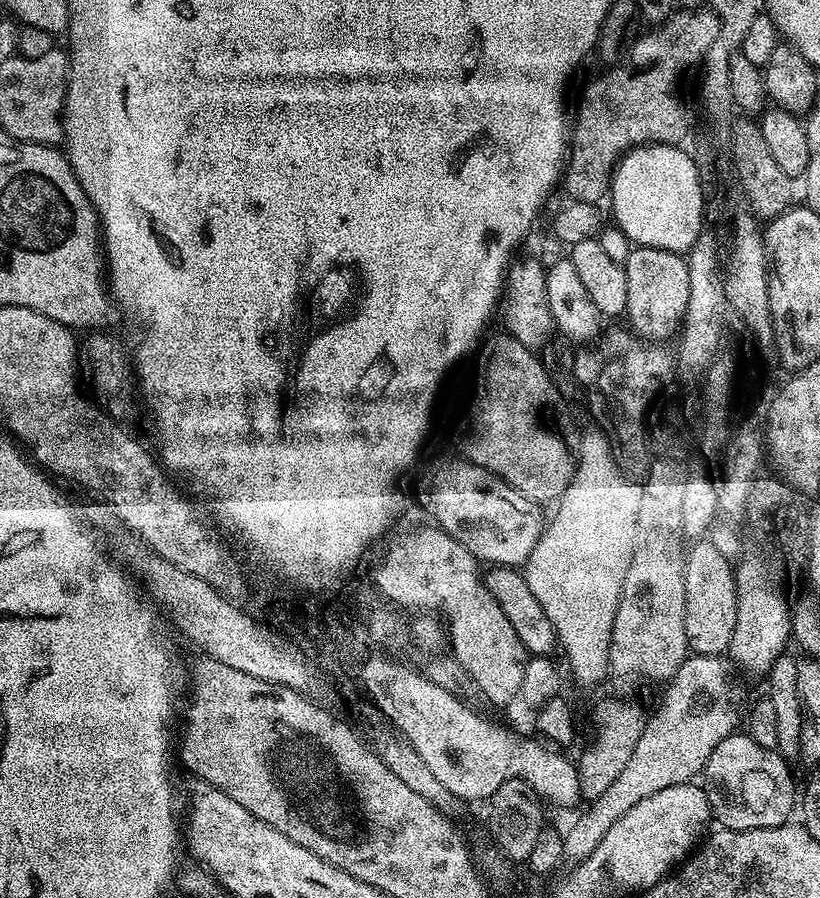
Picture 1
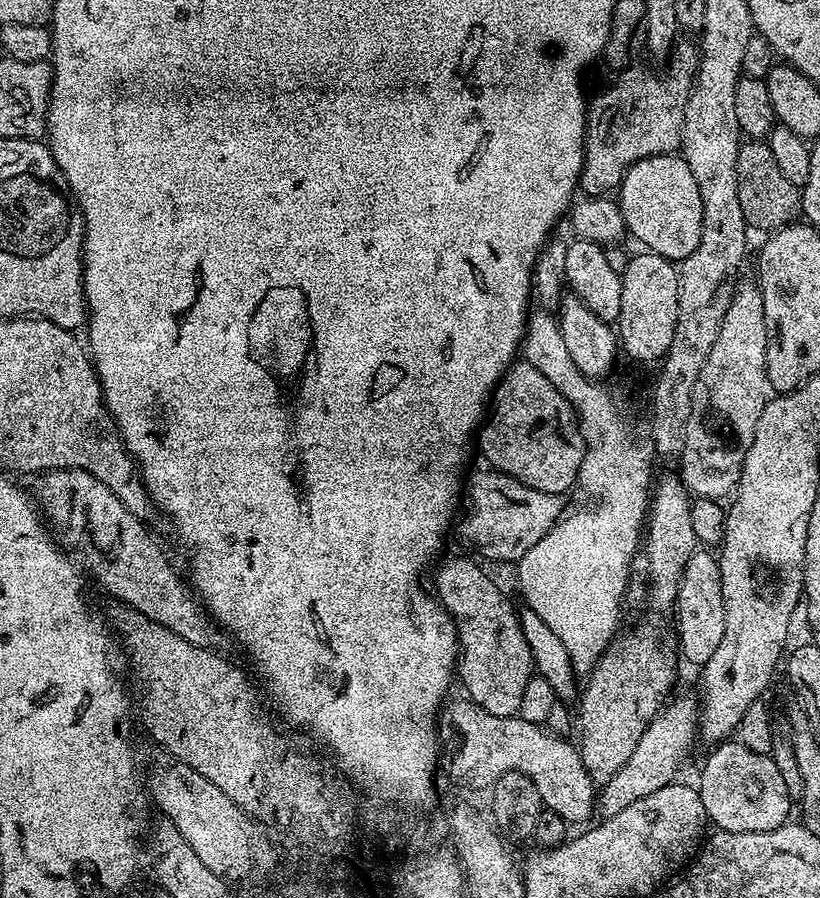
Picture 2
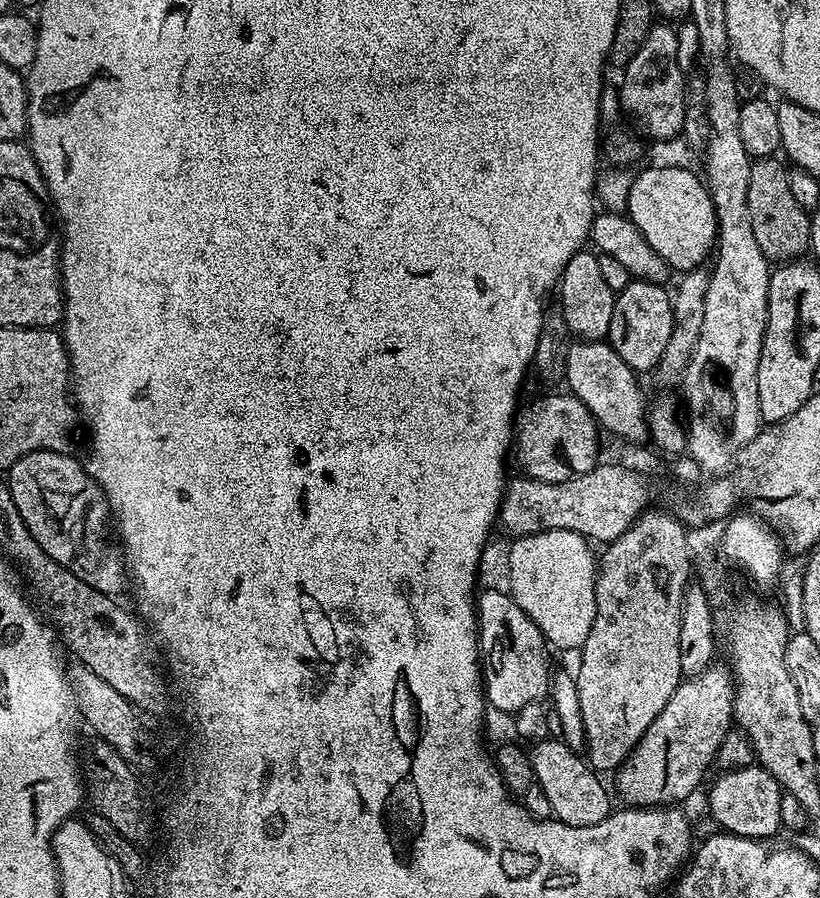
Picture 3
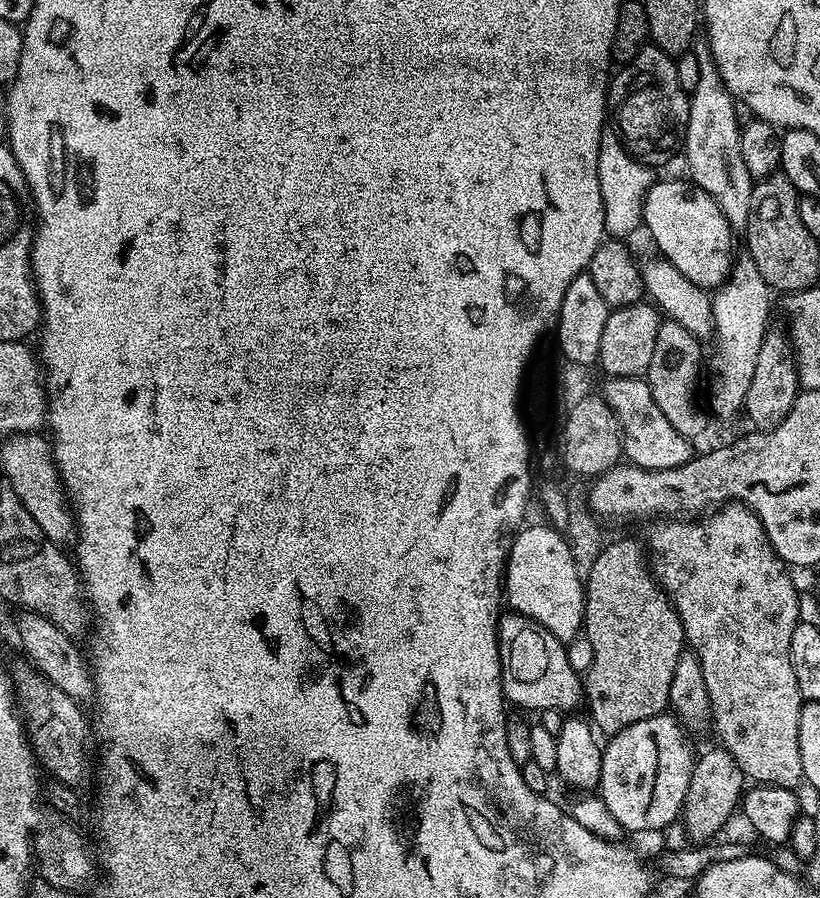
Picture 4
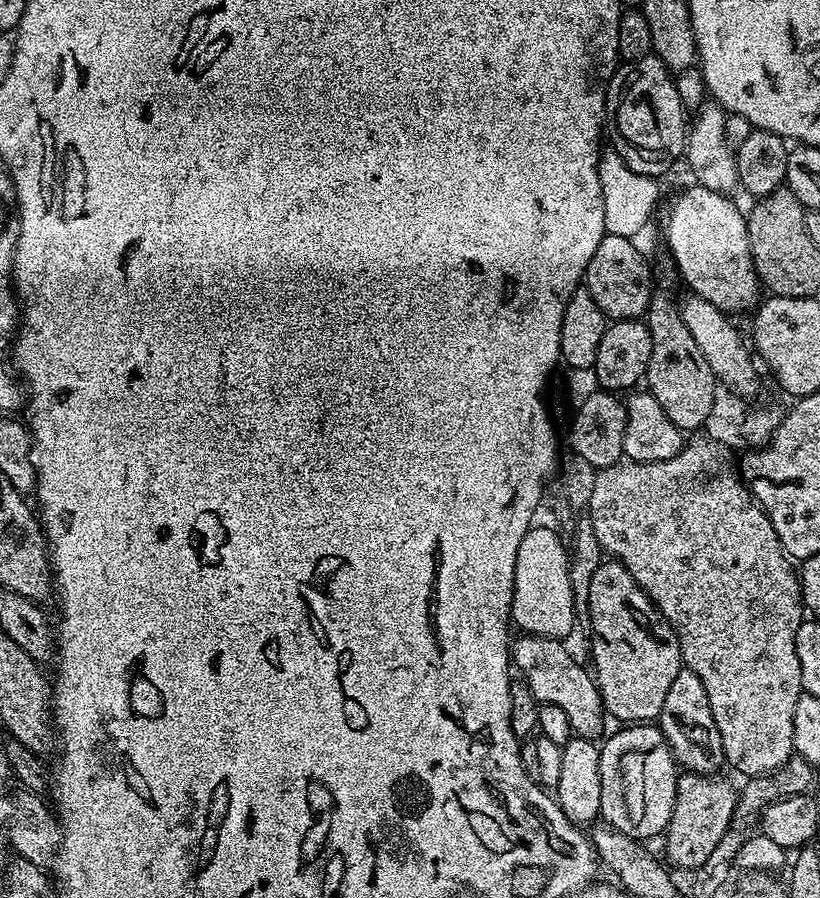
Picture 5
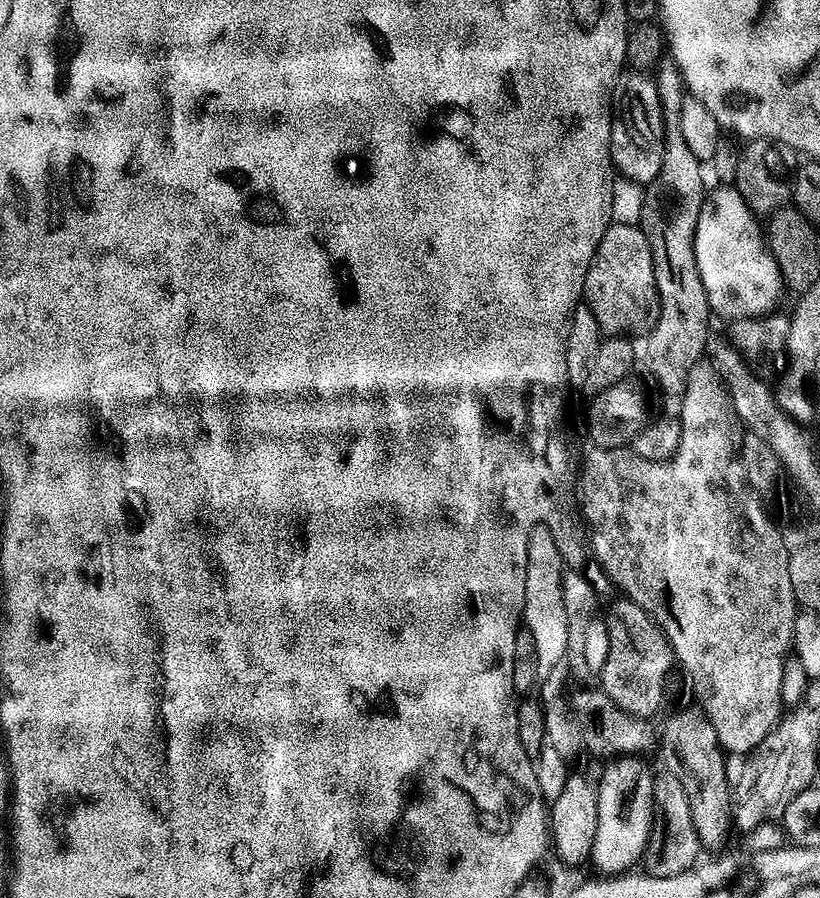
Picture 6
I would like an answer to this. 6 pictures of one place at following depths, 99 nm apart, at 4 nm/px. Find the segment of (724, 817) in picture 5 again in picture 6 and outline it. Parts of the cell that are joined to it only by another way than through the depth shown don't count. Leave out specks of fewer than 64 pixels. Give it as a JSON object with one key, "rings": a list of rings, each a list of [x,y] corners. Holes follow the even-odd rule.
{"rings":[[[666,770],[656,776],[653,807],[652,832],[648,835],[648,847],[642,857],[643,871],[658,878],[670,878],[674,874],[690,871],[701,859],[702,845],[694,830],[694,818],[690,818],[686,790],[682,790],[682,782],[678,782],[678,778]]]}

